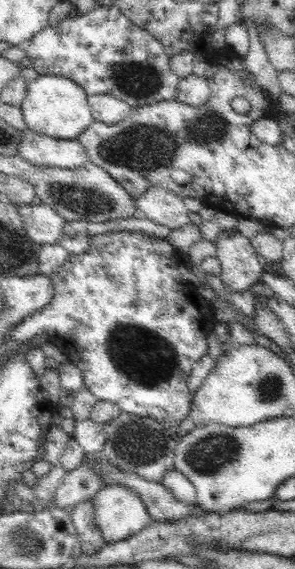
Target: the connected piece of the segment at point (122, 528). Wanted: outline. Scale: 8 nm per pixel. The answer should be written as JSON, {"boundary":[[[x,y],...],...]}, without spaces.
{"boundary":[[[121,484],[101,487],[92,498],[92,507],[107,543],[125,540],[152,522],[143,501]]]}

